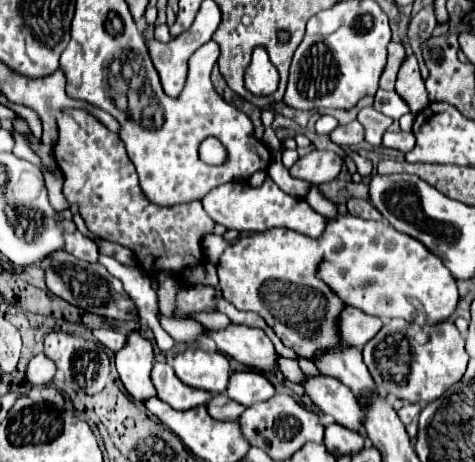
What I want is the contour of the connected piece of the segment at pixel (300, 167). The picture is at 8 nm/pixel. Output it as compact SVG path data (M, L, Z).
M314 150L302 158L298 158L298 162L290 168L290 174L294 178L314 178L314 184L324 184L334 180L340 170L342 170L344 162L338 154L334 152L326 152L326 150Z

